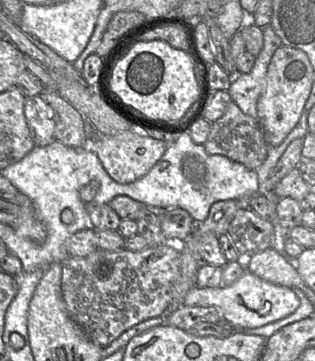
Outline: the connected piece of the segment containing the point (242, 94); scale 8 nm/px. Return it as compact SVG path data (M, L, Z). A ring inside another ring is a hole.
M271 25L262 27L264 45L255 59L252 70L247 74L238 73L232 77L228 89L231 101L235 102L240 110L255 119L257 102L265 90L266 73L274 52L283 45Z

